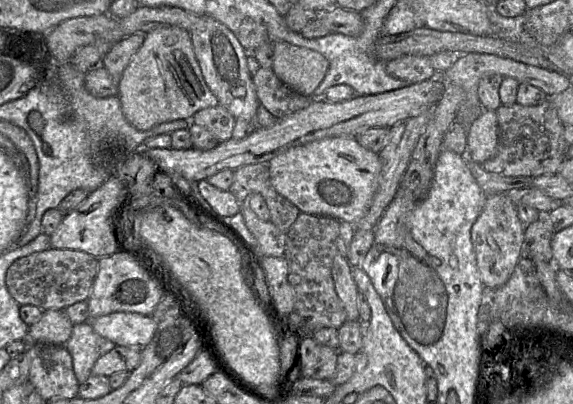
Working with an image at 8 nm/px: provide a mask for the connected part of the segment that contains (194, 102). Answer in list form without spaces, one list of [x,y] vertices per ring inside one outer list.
[[[164,26],[145,34],[142,45],[122,74],[118,83],[117,96],[125,118],[139,131],[147,131],[174,120],[191,120],[197,111],[219,104],[204,81],[193,51],[190,33],[177,26]]]

